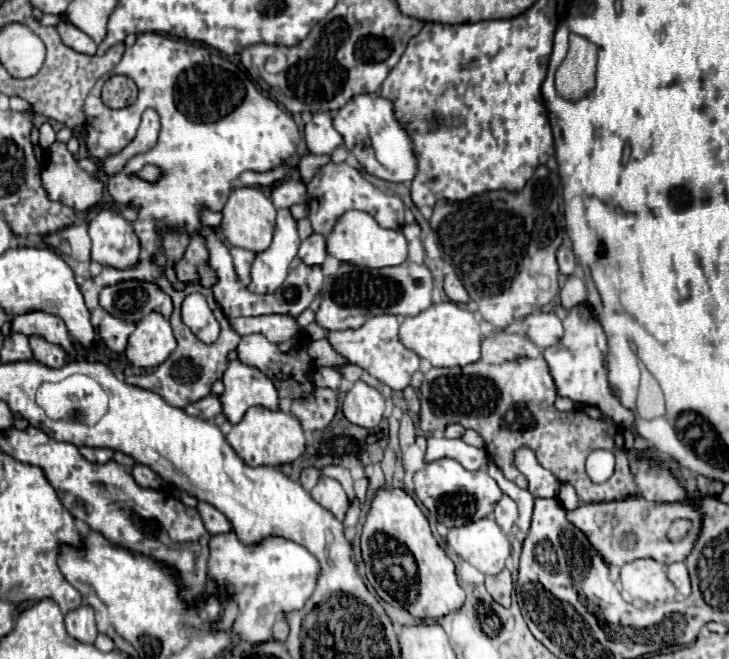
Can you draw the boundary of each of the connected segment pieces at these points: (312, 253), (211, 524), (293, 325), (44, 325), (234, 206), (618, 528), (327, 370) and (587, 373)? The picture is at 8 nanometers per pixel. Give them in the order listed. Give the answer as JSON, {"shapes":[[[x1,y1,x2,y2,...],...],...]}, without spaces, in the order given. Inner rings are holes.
{"shapes":[[[312,233,308,239,300,243,298,257,306,265,322,265,326,259,326,239,318,233]],[[198,503,196,511,200,513,200,517,202,517,202,521,204,521,204,527,206,527,212,535,226,533,226,531,232,529,230,521,228,521,216,507,212,507,212,505,208,505,208,503]],[[258,315,258,317,236,317,230,319,232,329,238,335,260,333,272,343,284,343,298,335,300,327,294,317,288,315]],[[44,311,14,315,12,317,12,331,24,333,24,335,40,335,50,343,58,343,68,353,74,351,64,321,60,317,44,313]],[[238,187,228,197,224,209,222,209,222,223,218,231,222,233,222,239,232,247,242,247,254,253,260,253,268,249,272,243,274,233,274,221,276,221,276,207,268,199,268,195,258,187]],[[638,495,624,501,580,505,578,509,568,511,568,521,588,537,588,541,608,565,626,565,640,557,652,557,664,565,670,565,674,561,684,561,690,553,692,543,700,531,702,513,688,503,650,503,642,495],[676,519,688,519,692,523,692,529,688,531,688,537,672,543,668,539,668,529]],[[314,367,312,369,312,383,316,387,330,387,330,389,338,391,340,381,342,381,340,373,334,371,332,367]],[[580,303,572,307,564,319,564,337,544,351,544,357,548,361,550,373,554,377,554,383,558,387,558,395,572,399,578,405,596,405,604,415,608,415,618,427,630,429,634,423,634,413,620,405,618,397,612,393,606,373,606,333,602,331,600,323,594,321,588,305]]]}

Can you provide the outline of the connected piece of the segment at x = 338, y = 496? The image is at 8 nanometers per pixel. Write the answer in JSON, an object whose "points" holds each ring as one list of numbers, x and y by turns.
{"points":[[320,477,316,487,310,491,314,501,318,501,324,509,332,511,338,521,344,521,344,515,348,511,348,497,342,489,342,485,336,479]]}

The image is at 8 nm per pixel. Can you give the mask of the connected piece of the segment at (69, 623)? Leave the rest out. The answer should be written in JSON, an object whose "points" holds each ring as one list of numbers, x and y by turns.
{"points":[[80,605,80,609,66,613,66,631,82,643,94,643,98,631,94,621,94,609,90,605]]}

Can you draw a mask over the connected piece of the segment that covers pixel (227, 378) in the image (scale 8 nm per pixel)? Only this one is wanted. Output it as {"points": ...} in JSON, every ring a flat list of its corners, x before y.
{"points":[[240,359,230,361,224,373,224,387,220,401,230,423,238,423,254,405,272,411,280,409,280,397,274,383,260,369,244,365]]}

